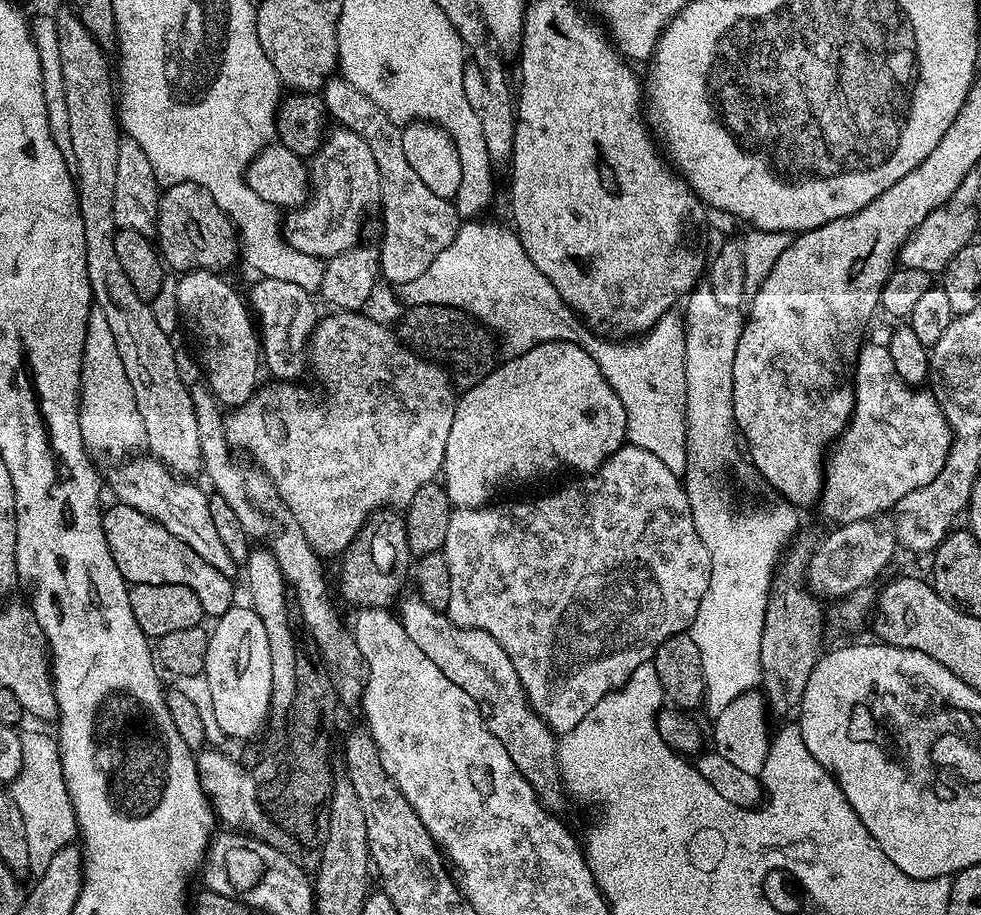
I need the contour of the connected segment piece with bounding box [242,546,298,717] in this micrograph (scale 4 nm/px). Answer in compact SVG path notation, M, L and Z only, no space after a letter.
M263 546L253 547L248 553L248 560L242 565L242 576L248 579L248 596L250 606L262 618L262 626L266 626L266 642L270 642L270 686L272 687L273 717L287 713L294 702L296 693L296 640L292 637L292 628L288 625L288 608L290 612L290 585L284 581L282 570L278 570L278 562L274 562L274 554Z

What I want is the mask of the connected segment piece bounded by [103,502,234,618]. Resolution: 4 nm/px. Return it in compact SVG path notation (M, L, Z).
M116 502L113 508L103 513L104 533L110 554L114 558L114 566L123 574L129 585L134 584L177 584L190 586L198 594L198 602L202 602L205 617L218 618L226 614L234 606L232 600L233 577L222 574L210 566L210 562L202 562L186 542L174 538L166 526L154 522L146 514L134 510L130 506Z

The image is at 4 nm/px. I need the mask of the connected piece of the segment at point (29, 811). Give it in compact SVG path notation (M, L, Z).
M20 732L22 742L22 770L10 782L10 791L14 802L18 802L18 810L21 811L22 819L25 821L26 840L29 845L30 868L33 875L46 872L50 866L51 859L58 850L62 850L67 844L77 839L78 829L76 827L76 815L72 799L66 786L66 778L62 772L62 758L60 757L60 746L55 735L47 736L44 732Z

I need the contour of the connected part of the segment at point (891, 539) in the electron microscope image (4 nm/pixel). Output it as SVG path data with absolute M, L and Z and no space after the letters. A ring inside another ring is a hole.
M873 518L841 524L809 555L807 583L817 597L840 596L846 598L858 588L871 585L871 580L887 566L898 552L896 529L891 519Z

